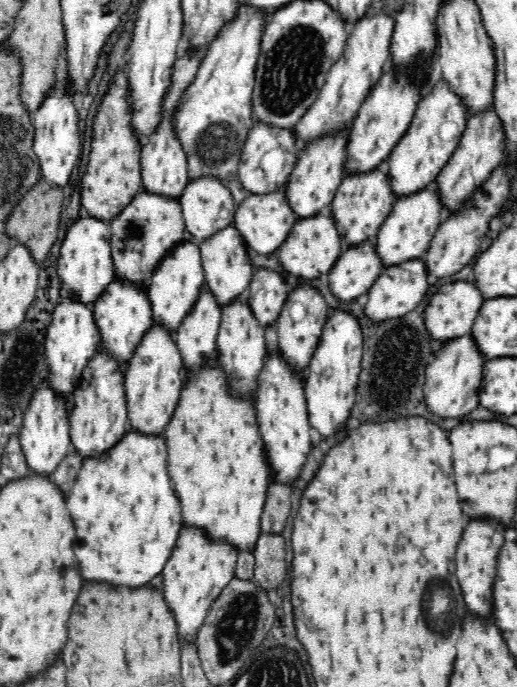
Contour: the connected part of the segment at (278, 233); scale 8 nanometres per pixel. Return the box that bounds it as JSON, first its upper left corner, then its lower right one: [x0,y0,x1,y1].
[233,190,296,256]

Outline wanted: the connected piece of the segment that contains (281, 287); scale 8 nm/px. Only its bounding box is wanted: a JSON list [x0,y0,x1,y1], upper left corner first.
[244,269,292,328]

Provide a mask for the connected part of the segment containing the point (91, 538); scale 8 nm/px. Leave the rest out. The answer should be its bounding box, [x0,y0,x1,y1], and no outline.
[66,431,182,592]

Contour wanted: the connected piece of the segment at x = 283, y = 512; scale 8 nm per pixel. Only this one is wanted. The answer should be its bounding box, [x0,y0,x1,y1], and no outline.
[261,482,290,536]

